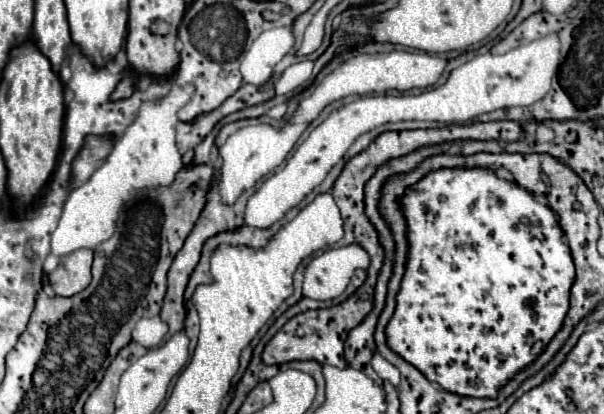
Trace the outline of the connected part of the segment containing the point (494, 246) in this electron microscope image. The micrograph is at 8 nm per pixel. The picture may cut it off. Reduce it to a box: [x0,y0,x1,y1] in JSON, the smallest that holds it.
[386,168,574,398]

